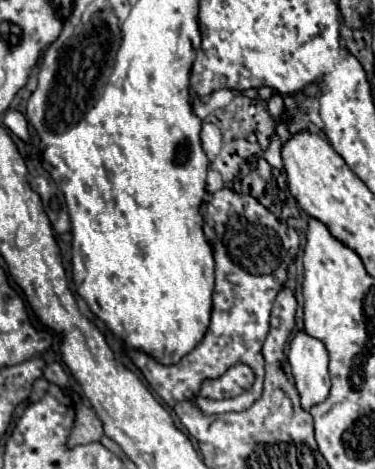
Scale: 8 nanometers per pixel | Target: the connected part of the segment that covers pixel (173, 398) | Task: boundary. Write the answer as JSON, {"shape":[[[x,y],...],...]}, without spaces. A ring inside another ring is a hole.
{"shape":[[[224,187],[208,201],[202,201],[200,215],[204,219],[204,235],[212,247],[216,261],[216,287],[212,301],[212,319],[204,339],[186,353],[174,365],[162,365],[152,355],[128,349],[126,355],[142,371],[150,387],[164,399],[166,405],[174,407],[180,401],[194,399],[196,407],[204,415],[246,411],[262,395],[264,381],[264,357],[262,345],[268,335],[270,307],[278,291],[288,279],[288,265],[296,259],[300,249],[300,237],[286,221],[280,221],[270,209],[260,205],[250,195],[240,195],[230,187]],[[244,363],[248,365],[256,381],[252,389],[240,395],[240,399],[206,399],[200,397],[200,387],[206,379],[220,377],[228,367]]]}

